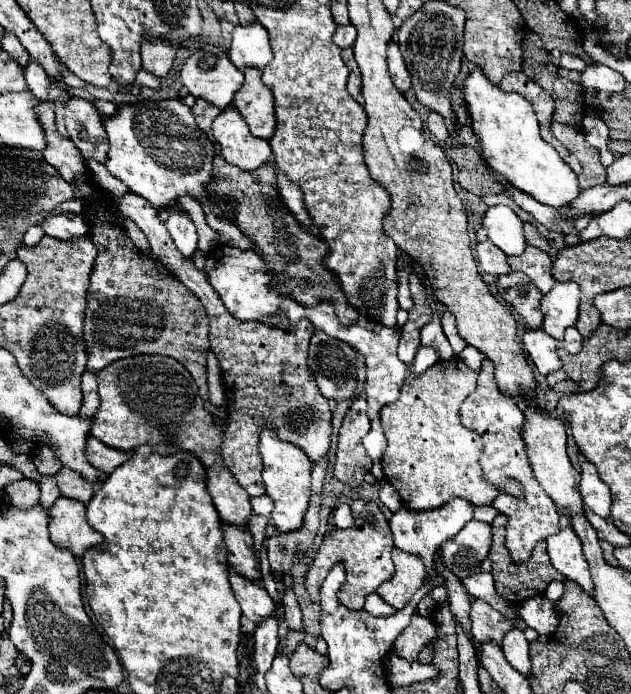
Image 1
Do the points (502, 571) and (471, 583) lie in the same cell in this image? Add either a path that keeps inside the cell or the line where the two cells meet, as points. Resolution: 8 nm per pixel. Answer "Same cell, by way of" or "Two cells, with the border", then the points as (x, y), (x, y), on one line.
Two cells, with the border (491, 572), (496, 592), (501, 596), (501, 599), (506, 600), (506, 602), (509, 602), (511, 605), (513, 605), (513, 607), (516, 608)

